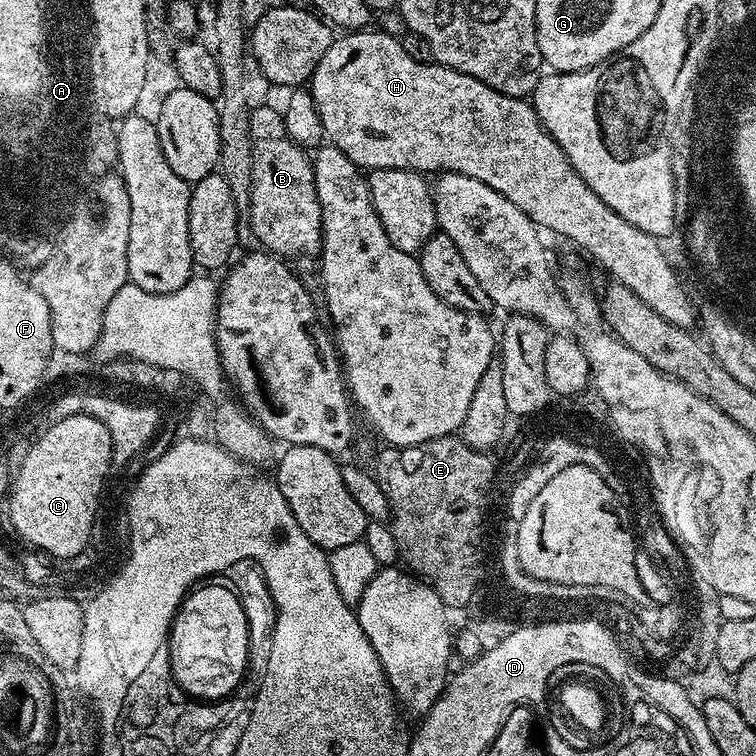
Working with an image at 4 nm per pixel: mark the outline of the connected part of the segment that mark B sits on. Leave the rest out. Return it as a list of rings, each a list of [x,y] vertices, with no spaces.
[[[263,106],[251,109],[250,138],[253,142],[253,237],[258,244],[260,240],[261,249],[281,258],[315,257],[324,235],[309,153],[286,134],[283,115]]]

